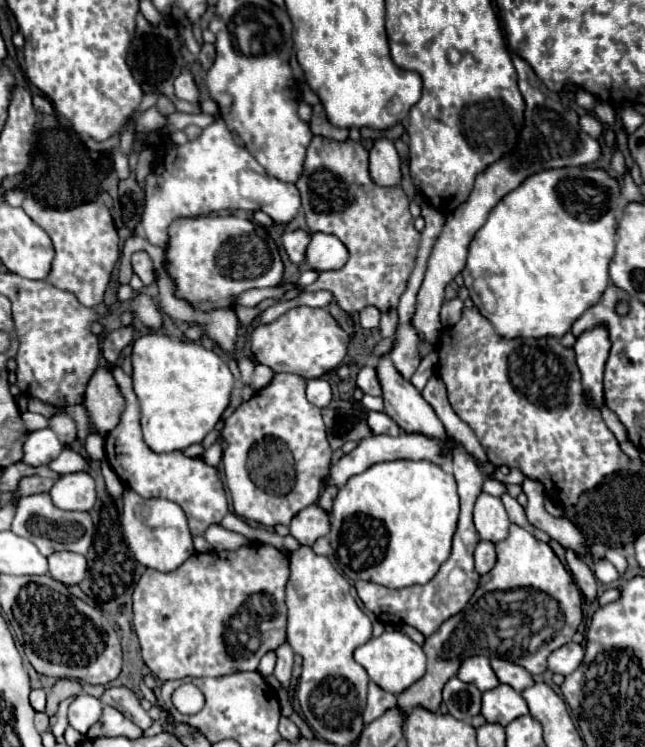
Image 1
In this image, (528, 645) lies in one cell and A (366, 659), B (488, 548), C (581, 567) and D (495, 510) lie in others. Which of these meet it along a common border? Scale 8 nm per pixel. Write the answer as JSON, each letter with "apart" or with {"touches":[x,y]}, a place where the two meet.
{"A":{"touches":[420,677]},"B":{"touches":[494,563]},"C":{"touches":[575,583]},"D":{"touches":[506,537]}}

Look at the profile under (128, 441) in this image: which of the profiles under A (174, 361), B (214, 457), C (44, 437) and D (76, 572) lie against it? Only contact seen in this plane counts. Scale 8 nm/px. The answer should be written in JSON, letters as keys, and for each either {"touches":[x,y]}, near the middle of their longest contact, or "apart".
{"A":{"touches":[140,424]},"B":{"touches":[209,464]},"C":"apart","D":"apart"}

